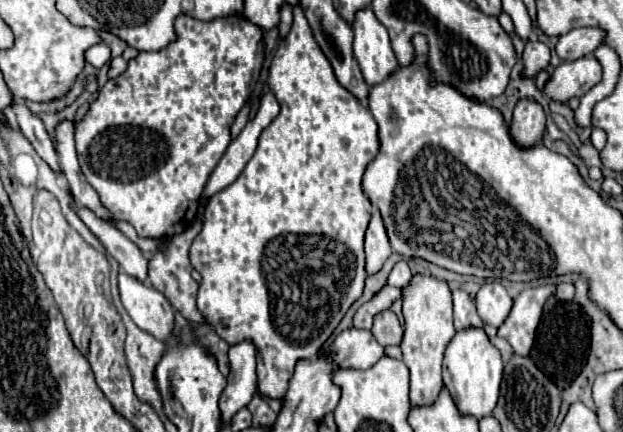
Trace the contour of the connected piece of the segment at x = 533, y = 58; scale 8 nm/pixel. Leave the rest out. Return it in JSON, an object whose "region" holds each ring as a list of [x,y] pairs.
{"region":[[[528,41],[526,49],[522,53],[522,63],[524,63],[524,75],[526,77],[534,77],[540,69],[546,69],[550,61],[550,49],[542,43],[542,41]]]}

